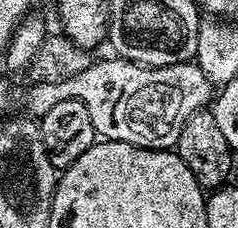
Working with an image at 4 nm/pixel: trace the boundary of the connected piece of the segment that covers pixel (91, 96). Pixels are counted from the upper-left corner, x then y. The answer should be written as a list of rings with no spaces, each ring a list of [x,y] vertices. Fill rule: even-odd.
[[[109,58],[91,62],[83,72],[66,80],[31,82],[26,91],[26,107],[31,112],[27,112],[41,117],[60,101],[78,99],[88,109],[94,130],[103,140],[164,151],[177,144],[184,121],[211,102],[212,84],[197,62],[145,67],[130,59]]]

